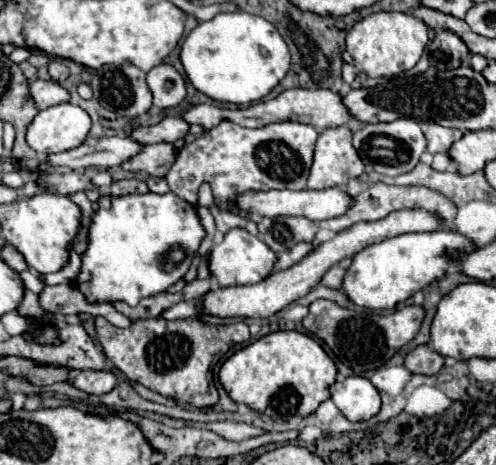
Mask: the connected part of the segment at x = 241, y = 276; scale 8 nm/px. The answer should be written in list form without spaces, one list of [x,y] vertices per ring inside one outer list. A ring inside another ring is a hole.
[[[232,228],[220,244],[216,244],[208,258],[210,274],[218,280],[220,286],[234,286],[234,284],[256,284],[264,280],[276,262],[276,254],[256,236],[248,234],[244,228]]]

